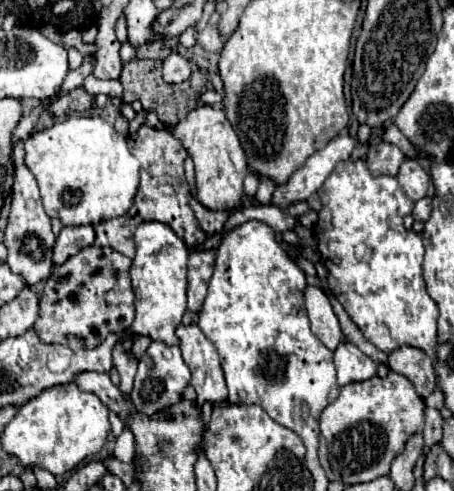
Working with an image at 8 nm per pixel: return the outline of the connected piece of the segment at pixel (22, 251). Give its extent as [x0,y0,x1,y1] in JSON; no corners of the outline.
[4,142,56,286]

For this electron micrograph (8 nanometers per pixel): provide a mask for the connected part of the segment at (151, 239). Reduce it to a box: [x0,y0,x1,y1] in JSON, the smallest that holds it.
[130,222,190,344]

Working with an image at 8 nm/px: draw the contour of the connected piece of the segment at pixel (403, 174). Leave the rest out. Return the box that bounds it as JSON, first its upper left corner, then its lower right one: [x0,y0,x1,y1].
[398,160,430,200]

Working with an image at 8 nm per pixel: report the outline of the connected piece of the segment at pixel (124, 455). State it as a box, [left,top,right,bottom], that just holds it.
[114,424,136,462]

